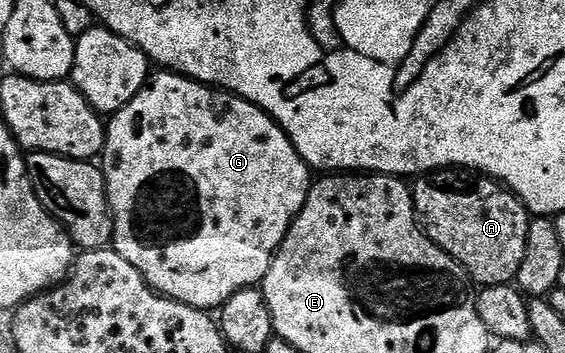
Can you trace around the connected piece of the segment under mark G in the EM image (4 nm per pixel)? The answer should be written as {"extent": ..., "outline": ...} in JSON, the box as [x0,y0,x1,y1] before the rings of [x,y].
{"extent":[102,71,314,311],"outline":[[[156,71],[148,78],[148,84],[126,103],[118,112],[107,118],[104,131],[104,152],[102,154],[102,172],[108,202],[112,208],[112,239],[116,253],[126,259],[126,263],[134,263],[138,271],[146,279],[149,286],[157,293],[181,301],[195,309],[205,311],[219,310],[238,291],[259,286],[264,276],[270,271],[272,258],[280,250],[284,236],[292,225],[292,220],[302,211],[308,198],[308,191],[314,184],[313,170],[298,155],[294,143],[282,131],[282,127],[273,117],[266,115],[254,103],[242,99],[236,93],[227,93],[211,85],[203,85],[193,77],[184,77],[181,73],[171,71]]]}

